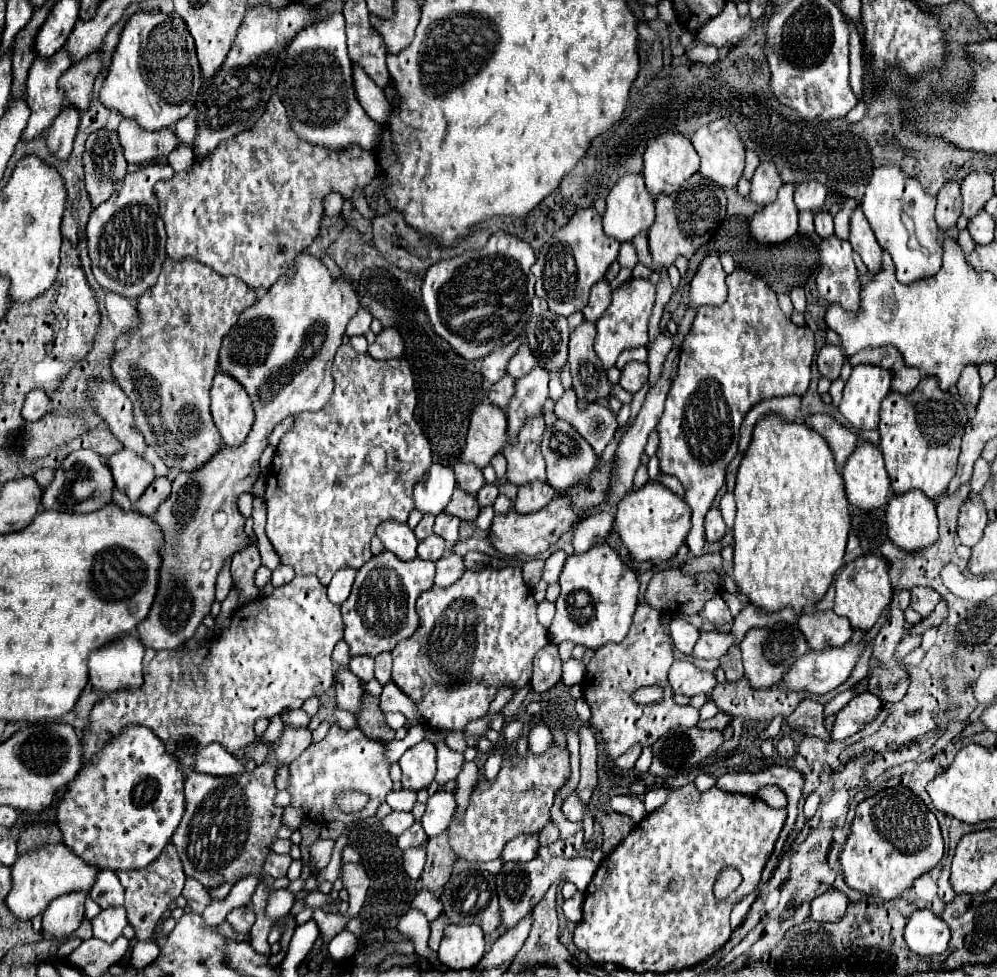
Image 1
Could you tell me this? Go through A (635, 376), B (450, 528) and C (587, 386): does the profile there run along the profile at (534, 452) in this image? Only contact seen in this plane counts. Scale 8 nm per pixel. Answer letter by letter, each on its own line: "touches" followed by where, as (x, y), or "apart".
A: apart
B: apart
C: apart

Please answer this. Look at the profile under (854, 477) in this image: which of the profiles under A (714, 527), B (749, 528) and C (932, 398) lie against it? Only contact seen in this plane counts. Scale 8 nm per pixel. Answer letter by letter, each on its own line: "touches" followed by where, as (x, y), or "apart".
A: apart
B: touches (845, 490)
C: touches (885, 468)

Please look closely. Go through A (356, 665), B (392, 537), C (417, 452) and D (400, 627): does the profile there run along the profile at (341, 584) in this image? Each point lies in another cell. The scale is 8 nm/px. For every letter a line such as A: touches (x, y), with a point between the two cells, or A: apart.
A: apart
B: apart
C: touches (340, 569)
D: touches (351, 588)

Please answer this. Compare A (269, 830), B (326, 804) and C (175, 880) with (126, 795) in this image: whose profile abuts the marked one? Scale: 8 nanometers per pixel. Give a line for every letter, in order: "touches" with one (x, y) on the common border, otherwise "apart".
A: touches (184, 811)
B: apart
C: touches (146, 865)

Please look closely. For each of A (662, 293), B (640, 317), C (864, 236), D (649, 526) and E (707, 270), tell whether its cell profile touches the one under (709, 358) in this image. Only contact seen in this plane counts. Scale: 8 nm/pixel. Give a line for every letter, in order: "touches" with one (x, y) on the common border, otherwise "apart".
A: apart
B: apart
C: apart
D: touches (690, 517)
E: touches (707, 305)

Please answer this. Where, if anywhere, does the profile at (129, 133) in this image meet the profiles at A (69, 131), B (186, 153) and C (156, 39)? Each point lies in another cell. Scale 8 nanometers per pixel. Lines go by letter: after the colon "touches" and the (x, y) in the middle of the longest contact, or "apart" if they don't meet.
A: apart
B: touches (174, 149)
C: touches (144, 127)

